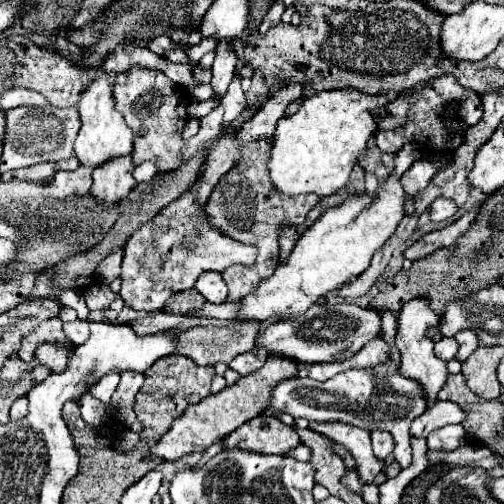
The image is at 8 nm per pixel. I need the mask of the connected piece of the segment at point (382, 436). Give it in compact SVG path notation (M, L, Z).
M374 431L372 433L372 447L374 447L374 455L380 459L386 459L392 453L392 437L386 431Z

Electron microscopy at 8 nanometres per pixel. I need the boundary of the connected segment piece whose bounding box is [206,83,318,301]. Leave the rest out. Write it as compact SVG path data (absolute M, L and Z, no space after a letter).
M298 83L280 89L264 103L262 109L258 109L258 113L248 123L242 125L240 135L238 135L242 159L238 161L238 165L234 169L230 169L220 179L218 187L214 189L214 193L210 195L210 199L206 203L206 217L214 227L218 227L222 233L226 233L228 237L232 237L240 243L248 243L248 245L258 247L258 257L256 257L254 267L232 265L222 273L222 277L230 289L228 301L240 301L244 295L252 293L262 279L266 279L274 273L274 269L280 263L280 259L278 259L278 229L280 229L280 225L282 223L290 223L290 225L304 223L306 213L318 203L318 197L314 194L288 197L288 195L274 191L270 177L268 177L272 133L276 129L276 123L284 117L288 103L296 101L300 95L302 95L302 85L298 85Z

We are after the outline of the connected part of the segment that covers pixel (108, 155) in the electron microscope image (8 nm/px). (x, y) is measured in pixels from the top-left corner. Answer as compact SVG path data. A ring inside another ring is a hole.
M104 71L98 73L98 77L90 83L90 87L80 95L80 101L78 101L82 129L74 143L74 155L82 165L88 165L88 167L100 167L102 163L106 163L114 157L132 153L132 131L124 123L122 113L114 109L112 83L108 77L110 75Z

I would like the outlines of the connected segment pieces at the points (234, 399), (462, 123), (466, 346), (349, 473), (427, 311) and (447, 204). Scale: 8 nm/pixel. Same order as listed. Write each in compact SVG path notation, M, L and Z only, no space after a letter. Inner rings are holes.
M270 355L266 365L260 371L240 377L232 387L228 387L216 395L208 395L198 405L190 405L178 419L174 419L170 431L152 447L152 453L160 459L176 461L184 455L208 449L212 443L226 437L230 431L238 429L242 423L254 419L258 413L266 411L266 407L270 405L270 399L272 399L272 389L282 379L290 379L296 375L298 375L298 365L294 363L294 359L282 359L282 355Z
M450 75L438 77L424 85L424 89L408 95L398 95L386 105L386 115L378 117L378 131L374 135L376 145L384 153L398 153L406 143L422 145L422 139L428 147L436 151L454 151L462 143L466 127L480 121L480 97L458 85Z
M460 331L458 335L456 335L456 341L458 341L458 355L454 355L454 359L456 361L466 361L472 353L474 353L474 349L478 347L478 337L476 337L476 333L474 331Z
M346 469L341 481L349 489L352 489L352 491L359 495L362 493L362 487L364 484L360 483L360 478L356 469Z
M412 299L412 301L406 301L406 305L398 311L398 329L395 337L395 344L400 349L400 357L402 357L402 367L400 367L400 373L404 377L410 377L410 379L416 379L424 391L426 391L426 399L428 399L428 405L434 405L436 403L436 395L438 391L442 389L444 381L446 381L446 361L438 359L432 351L432 337L428 337L428 329L430 327L436 327L440 317L428 307L428 301L426 299Z
M438 197L438 199L432 203L432 207L430 207L430 217L432 217L434 223L440 223L440 221L450 219L456 211L458 211L458 205L456 205L452 199Z

